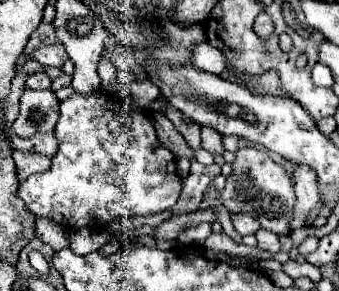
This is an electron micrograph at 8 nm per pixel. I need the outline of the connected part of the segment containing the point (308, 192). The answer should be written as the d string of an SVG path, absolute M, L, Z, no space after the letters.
M296 166L294 190L296 190L296 204L294 204L292 218L288 222L290 230L306 226L306 220L312 208L318 204L318 184L314 178L314 172L306 170L306 166Z

